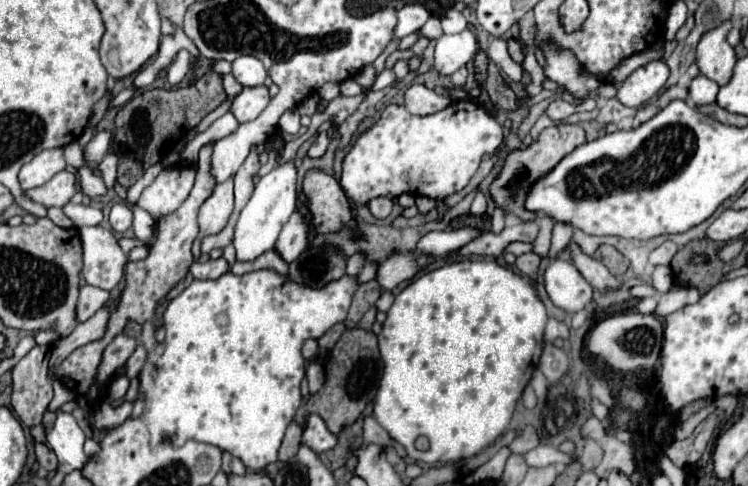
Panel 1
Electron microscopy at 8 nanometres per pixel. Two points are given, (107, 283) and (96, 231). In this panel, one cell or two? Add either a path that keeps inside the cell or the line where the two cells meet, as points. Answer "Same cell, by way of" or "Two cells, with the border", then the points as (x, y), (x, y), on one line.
Same cell, by way of (109, 284), (110, 261), (100, 250)

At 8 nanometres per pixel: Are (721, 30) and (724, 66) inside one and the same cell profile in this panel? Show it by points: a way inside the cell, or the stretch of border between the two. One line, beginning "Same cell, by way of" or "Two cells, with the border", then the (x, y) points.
Same cell, by way of (716, 51)

